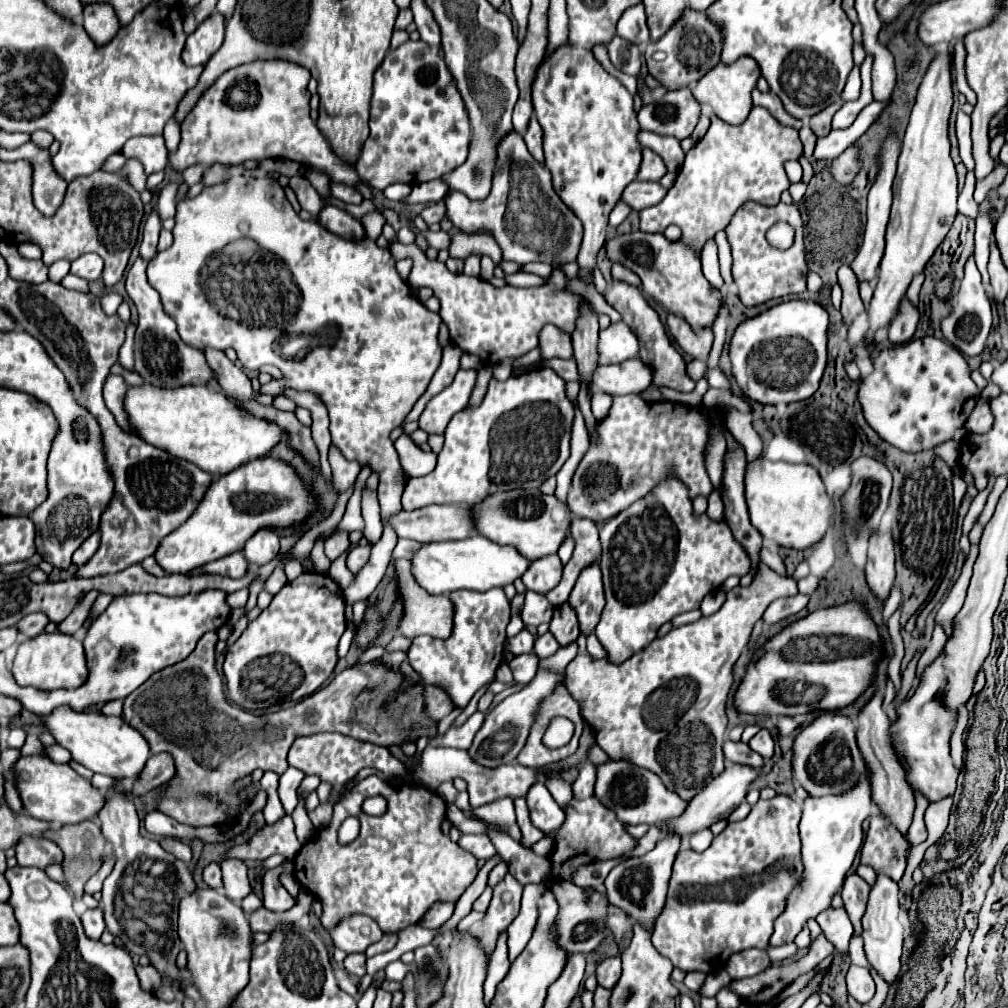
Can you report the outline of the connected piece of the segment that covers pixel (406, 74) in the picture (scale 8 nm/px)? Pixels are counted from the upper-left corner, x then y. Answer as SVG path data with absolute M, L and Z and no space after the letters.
M407 40L405 44L387 52L387 56L373 74L369 128L371 134L361 150L355 168L359 178L375 190L385 190L389 184L395 182L405 182L411 186L419 182L429 182L453 172L453 168L465 162L467 146L471 140L471 124L461 94L457 92L453 76L449 76L449 68L445 66L439 50L427 46L423 40Z

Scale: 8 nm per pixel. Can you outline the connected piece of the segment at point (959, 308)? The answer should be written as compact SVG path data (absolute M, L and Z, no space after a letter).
M969 258L967 266L965 266L965 278L957 292L953 310L949 312L949 316L945 316L941 320L941 332L943 332L943 338L951 346L955 346L959 352L963 352L965 356L979 356L985 348L987 336L991 332L991 300L985 294L985 288L981 284L981 274L979 274L973 258Z

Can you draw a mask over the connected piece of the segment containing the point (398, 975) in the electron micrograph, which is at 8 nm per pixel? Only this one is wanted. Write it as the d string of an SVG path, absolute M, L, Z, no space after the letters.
M397 960L397 962L391 962L391 964L387 964L387 968L385 968L385 972L387 972L387 980L401 982L409 970L411 970L411 972L415 972L415 966L403 964L401 960Z

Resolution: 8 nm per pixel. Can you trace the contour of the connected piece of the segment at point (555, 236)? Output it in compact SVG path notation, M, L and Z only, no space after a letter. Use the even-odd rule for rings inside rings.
M511 132L501 142L495 166L501 168L495 170L493 192L483 202L473 202L465 194L449 190L447 216L453 226L463 232L477 232L481 228L489 230L501 246L505 260L515 260L519 264L547 262L553 266L573 262L583 238L581 220L577 220L577 216L565 208L563 200L551 186L551 172L533 160L517 132ZM509 194L513 202L509 202Z

